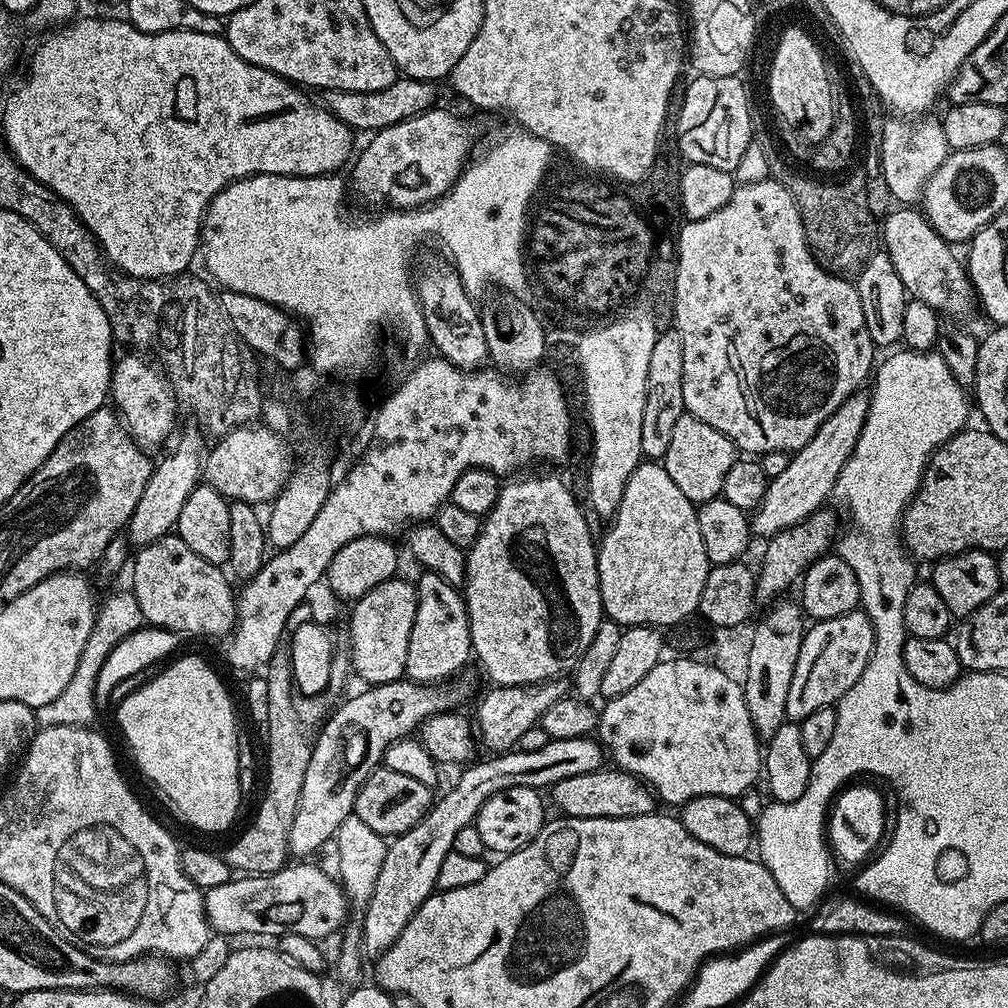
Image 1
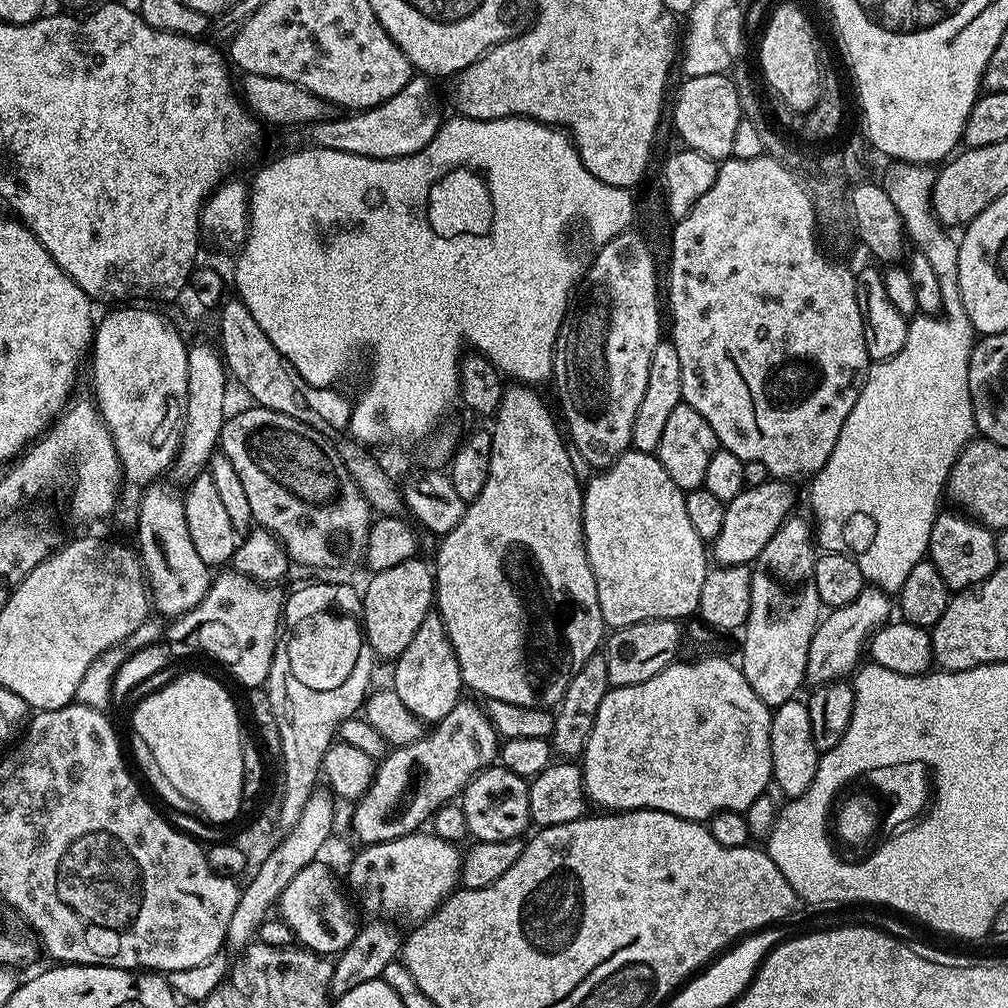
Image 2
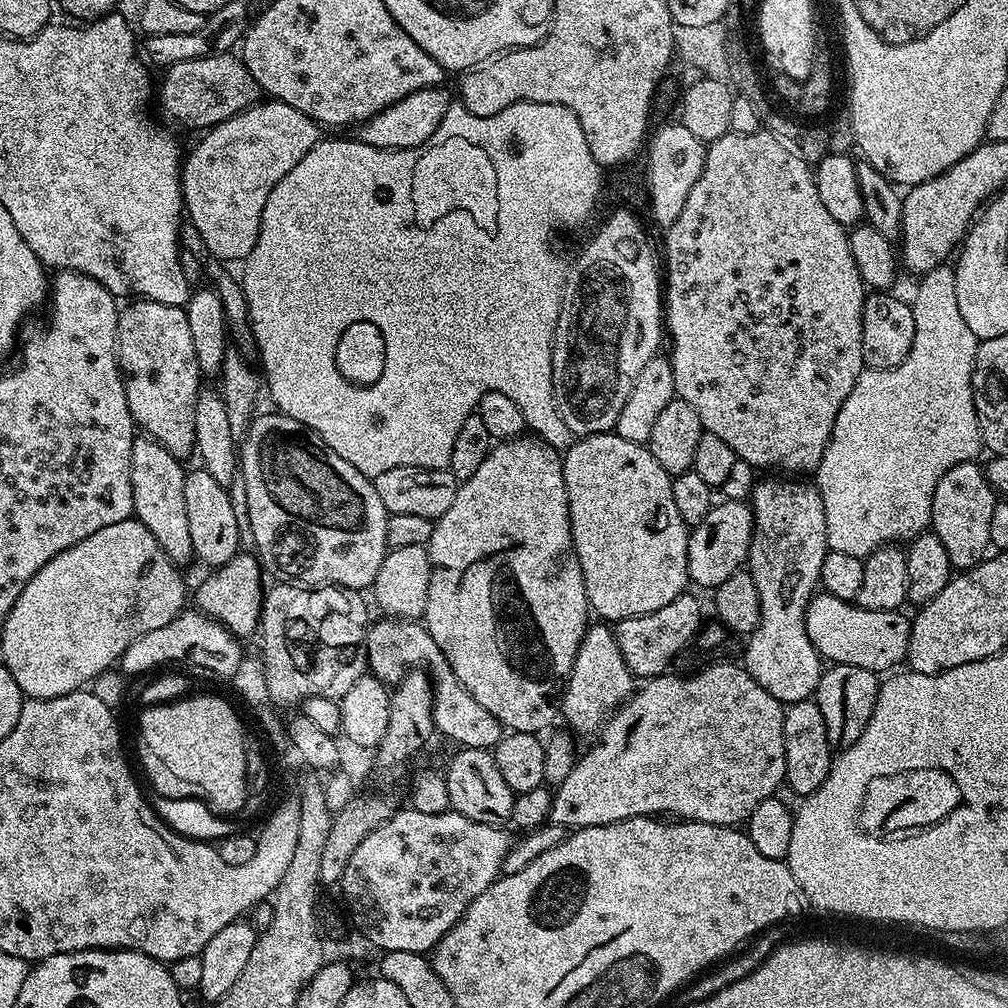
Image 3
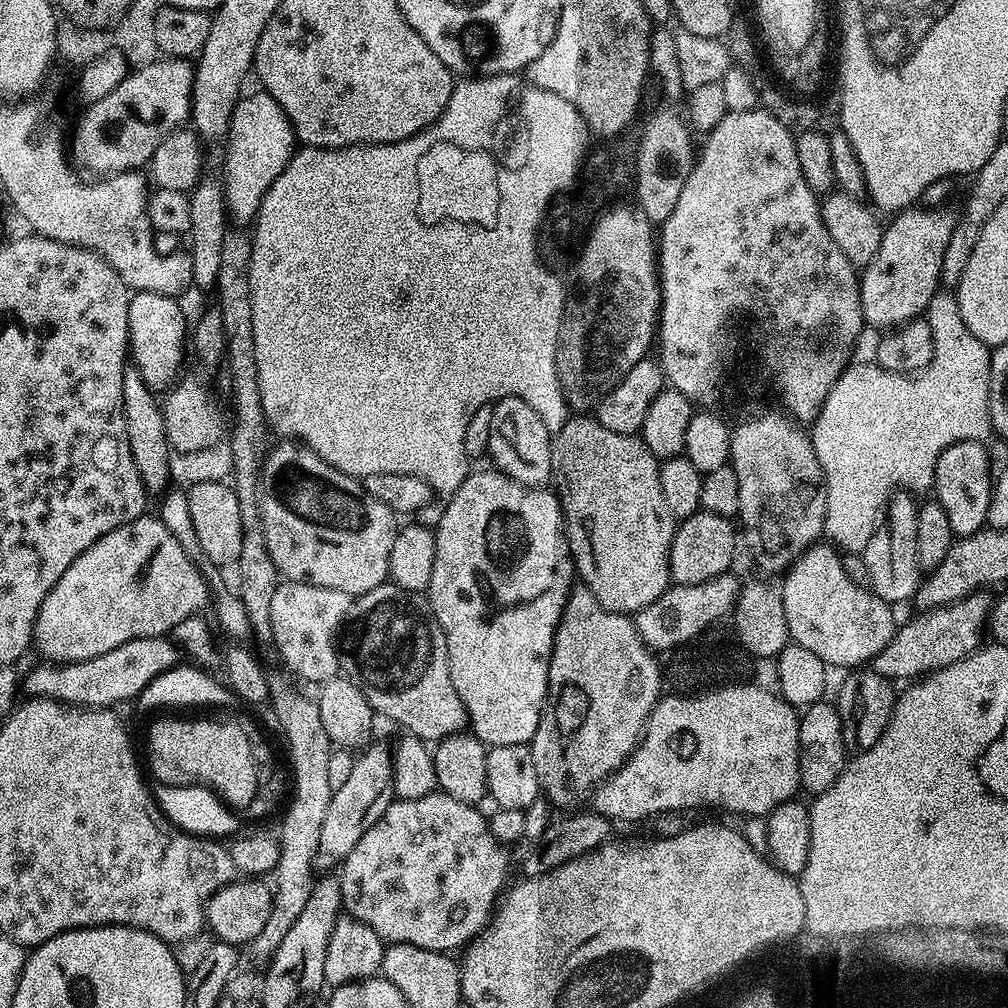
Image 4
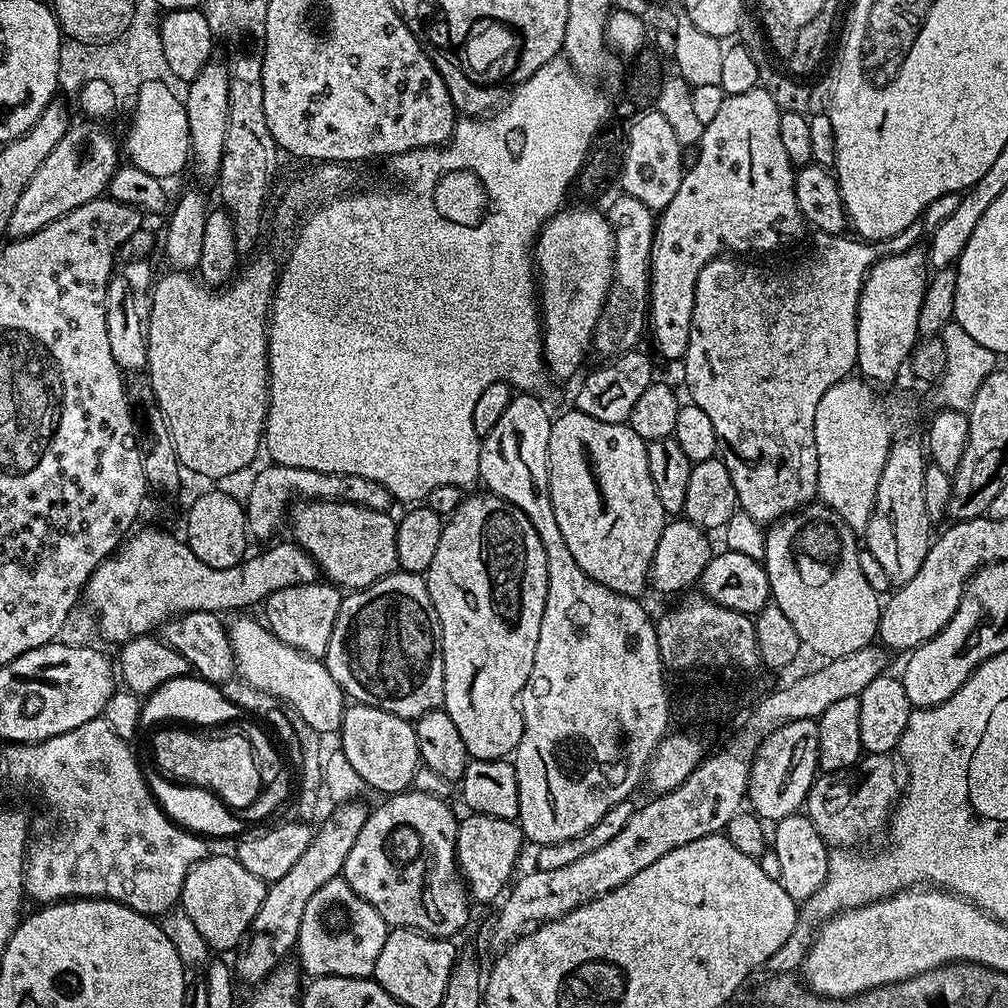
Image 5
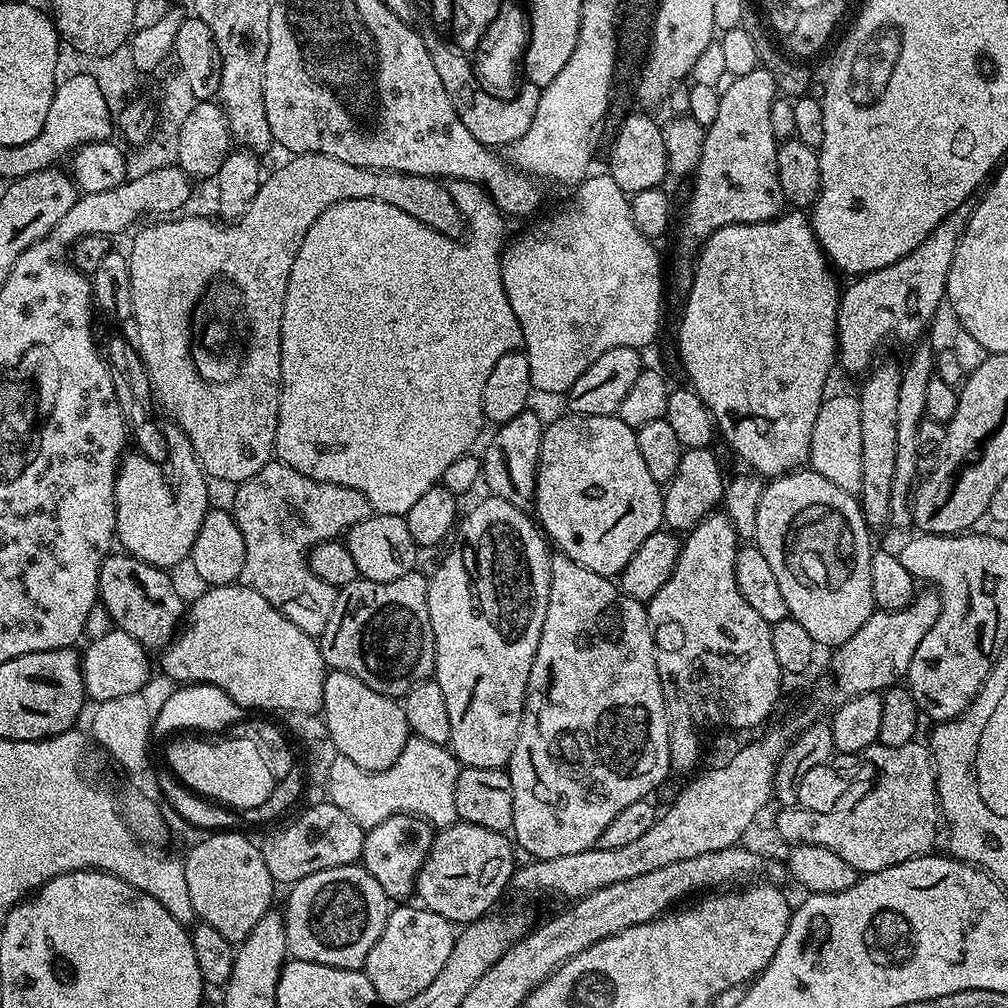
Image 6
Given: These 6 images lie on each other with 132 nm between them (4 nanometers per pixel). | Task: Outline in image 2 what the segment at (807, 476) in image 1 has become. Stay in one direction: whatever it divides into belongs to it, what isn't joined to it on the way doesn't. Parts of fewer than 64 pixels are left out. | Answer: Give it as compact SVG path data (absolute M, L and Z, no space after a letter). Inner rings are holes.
M769 478L762 486L745 488L733 500L725 503L722 530L718 530L710 542L710 556L717 565L751 565L755 562L758 554L762 554L762 546L774 538L774 534L793 511L792 488L788 484L791 483L780 478Z

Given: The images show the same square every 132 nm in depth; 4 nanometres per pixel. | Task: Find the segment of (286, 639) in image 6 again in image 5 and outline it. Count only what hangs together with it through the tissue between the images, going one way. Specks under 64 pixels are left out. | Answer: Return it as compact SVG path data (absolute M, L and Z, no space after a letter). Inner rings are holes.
M248 614L235 617L228 628L236 655L236 671L239 679L244 679L252 688L260 692L269 692L280 700L285 700L299 714L299 719L321 734L339 733L344 717L346 697L343 690L334 682L334 674L324 665L323 659L307 656L304 652L286 646L259 619L251 620Z

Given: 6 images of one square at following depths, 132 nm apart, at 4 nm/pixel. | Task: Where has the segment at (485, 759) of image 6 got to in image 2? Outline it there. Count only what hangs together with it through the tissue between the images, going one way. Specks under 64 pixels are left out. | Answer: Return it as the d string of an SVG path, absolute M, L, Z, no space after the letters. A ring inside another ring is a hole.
M519 382L511 386L505 387L502 402L491 421L493 422L490 425L492 445L490 446L490 470L486 478L486 486L482 486L482 492L478 494L478 498L471 500L465 507L458 526L454 526L454 530L450 530L445 536L439 537L440 545L436 548L436 564L434 560L436 581L434 608L440 621L446 626L446 634L454 646L454 654L458 658L460 667L460 678L467 691L469 688L470 691L477 692L478 695L484 696L485 701L497 700L498 702L510 702L514 706L552 710L560 703L566 686L570 686L574 673L582 670L582 666L591 656L597 655L606 636L606 625L602 618L602 610L598 606L598 590L594 586L594 574L590 570L590 562L584 545L584 519L582 518L584 494L582 480L576 477L576 468L572 465L573 453L562 435L558 420L558 425L556 425L555 418L548 413L547 406L536 393L539 391L535 387Z

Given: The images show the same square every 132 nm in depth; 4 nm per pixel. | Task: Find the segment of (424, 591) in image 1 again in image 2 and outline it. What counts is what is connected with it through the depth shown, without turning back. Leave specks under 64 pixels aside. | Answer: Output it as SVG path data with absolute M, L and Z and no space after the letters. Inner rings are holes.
M430 614L418 626L418 634L410 638L410 646L395 657L396 669L392 672L390 687L402 698L402 706L410 710L421 722L435 722L446 718L456 704L461 703L462 681L458 658L454 654L454 646L446 634L446 626L439 615Z

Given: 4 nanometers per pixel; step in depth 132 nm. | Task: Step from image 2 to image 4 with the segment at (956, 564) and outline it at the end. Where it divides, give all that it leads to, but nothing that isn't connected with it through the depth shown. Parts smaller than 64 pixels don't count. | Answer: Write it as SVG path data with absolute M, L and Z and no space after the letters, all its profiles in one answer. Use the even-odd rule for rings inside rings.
M959 440L954 446L946 446L938 458L934 499L946 510L946 519L956 538L979 532L988 522L994 467L984 447L978 440Z

